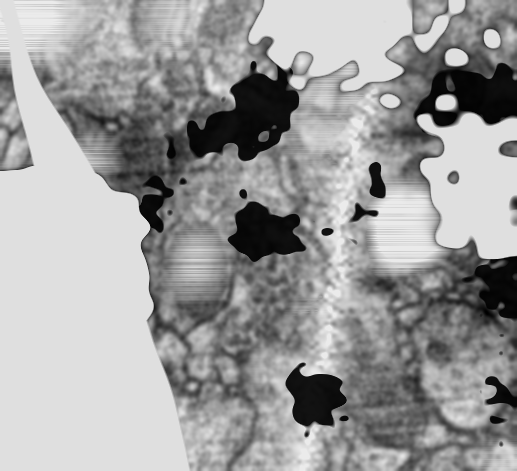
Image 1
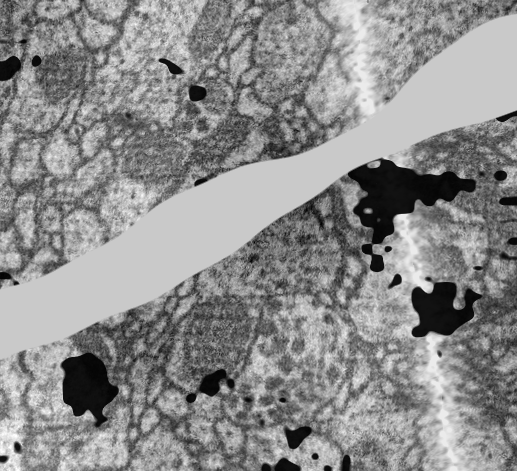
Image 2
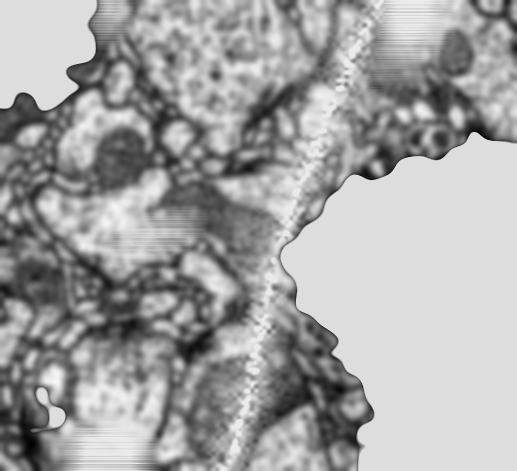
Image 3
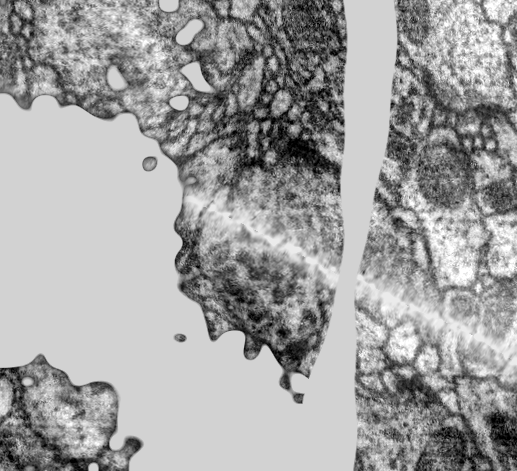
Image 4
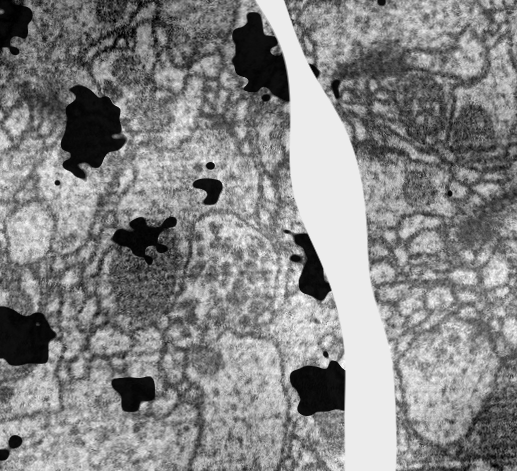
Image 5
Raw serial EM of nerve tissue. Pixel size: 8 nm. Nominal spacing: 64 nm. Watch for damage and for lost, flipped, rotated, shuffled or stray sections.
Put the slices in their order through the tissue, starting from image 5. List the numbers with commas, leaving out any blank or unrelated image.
5, 2, 1, 4, 3

